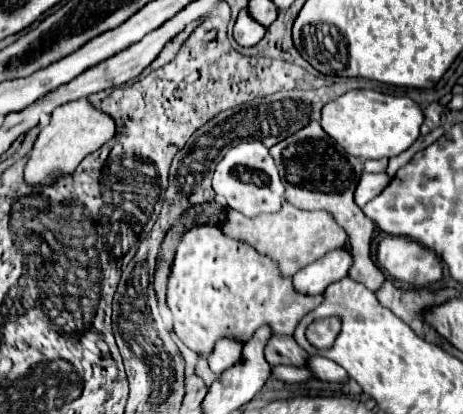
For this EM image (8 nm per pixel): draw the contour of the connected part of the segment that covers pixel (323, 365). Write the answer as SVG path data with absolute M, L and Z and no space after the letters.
M309 357L307 369L313 373L313 379L325 383L341 383L347 379L347 371L343 371L343 367L339 367L335 361L327 357Z

